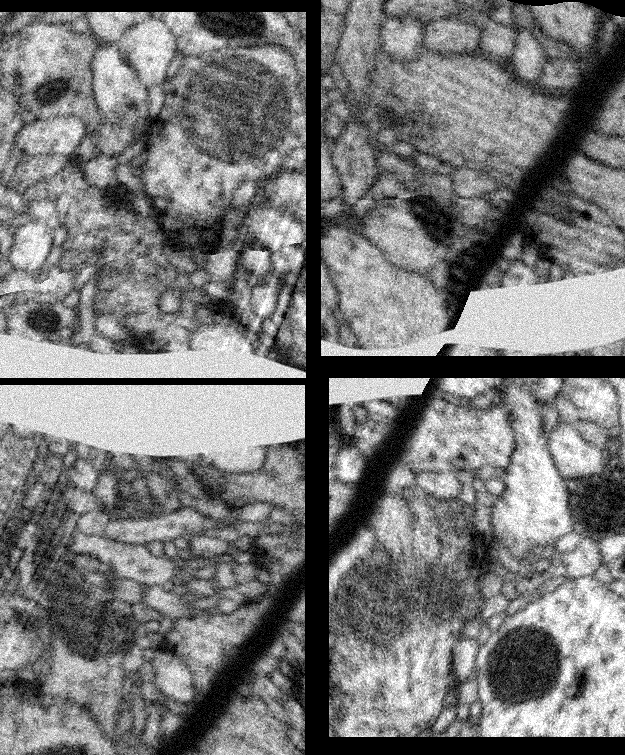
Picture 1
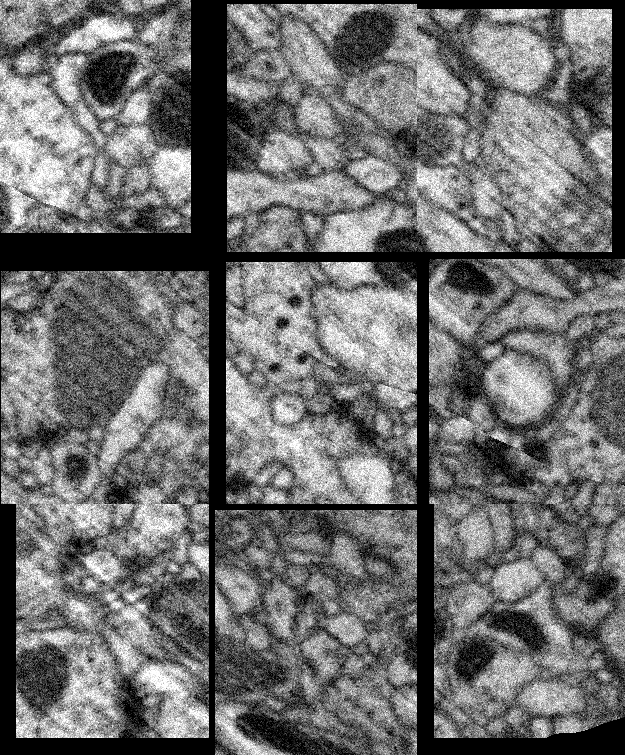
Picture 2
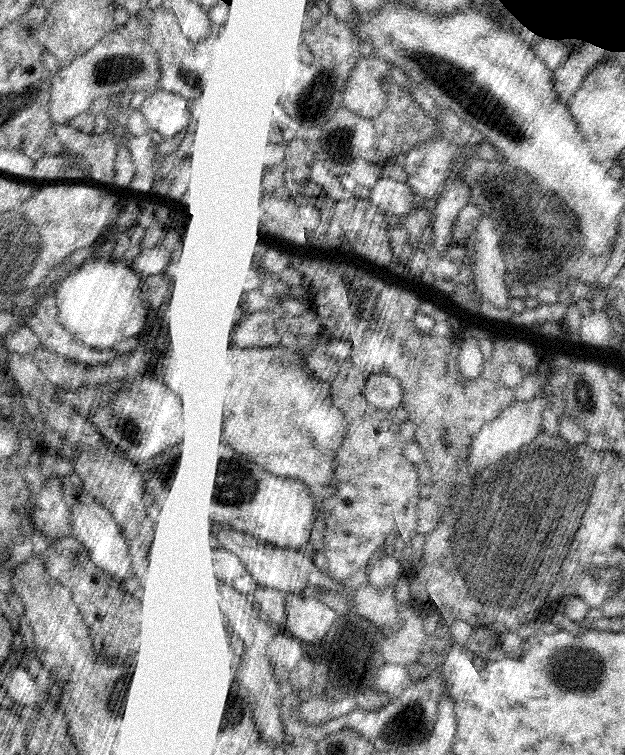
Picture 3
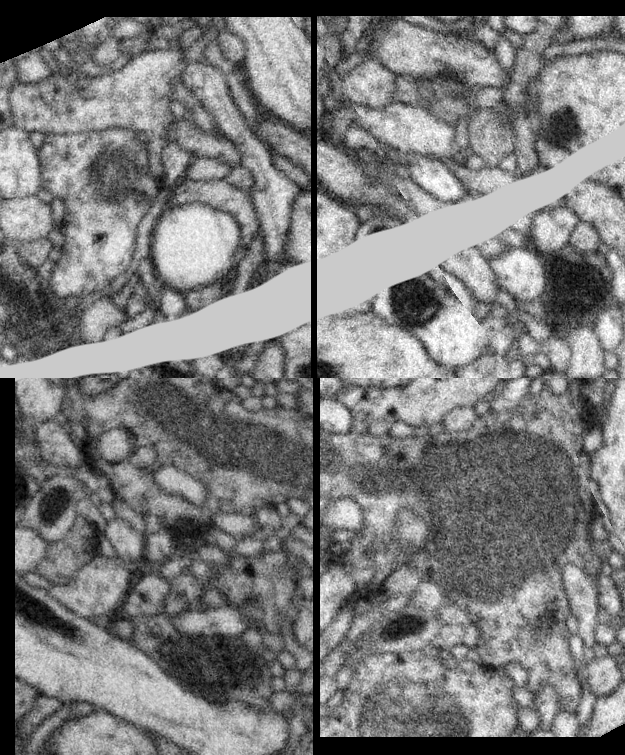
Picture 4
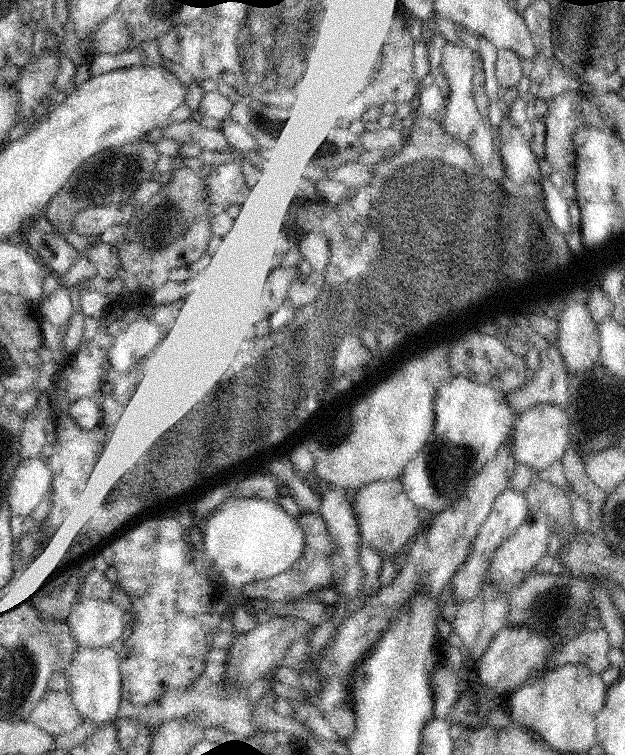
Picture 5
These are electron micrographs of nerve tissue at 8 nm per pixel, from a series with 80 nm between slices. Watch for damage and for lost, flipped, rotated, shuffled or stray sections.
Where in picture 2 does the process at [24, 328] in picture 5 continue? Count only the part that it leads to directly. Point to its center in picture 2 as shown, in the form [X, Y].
[365, 700]

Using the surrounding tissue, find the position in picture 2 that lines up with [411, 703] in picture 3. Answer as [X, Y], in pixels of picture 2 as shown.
[116, 92]

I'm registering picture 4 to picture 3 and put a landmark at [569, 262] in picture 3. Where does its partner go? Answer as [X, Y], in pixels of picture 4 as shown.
[260, 707]

